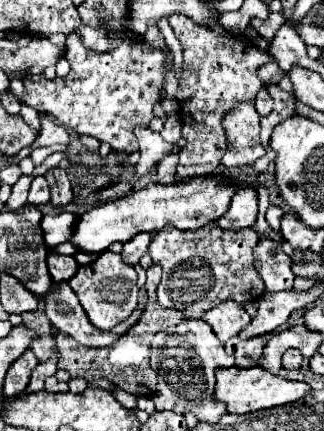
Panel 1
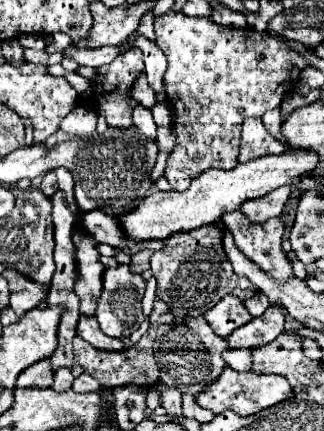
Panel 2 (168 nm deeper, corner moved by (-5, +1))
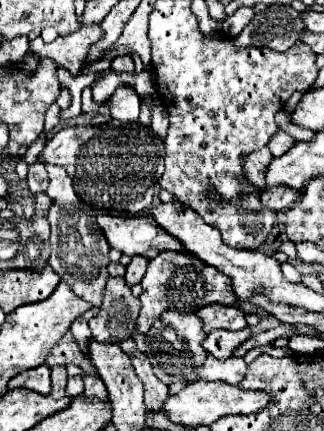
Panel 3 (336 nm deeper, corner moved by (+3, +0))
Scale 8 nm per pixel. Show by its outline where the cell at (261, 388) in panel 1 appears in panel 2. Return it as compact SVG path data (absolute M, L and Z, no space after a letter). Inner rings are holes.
M226 367L222 371L222 375L210 387L206 387L204 393L200 393L196 397L196 403L200 407L204 407L204 409L214 411L216 415L226 411L226 409L230 409L230 411L234 411L238 415L254 415L254 413L258 413L258 411L262 411L266 407L272 407L272 405L276 405L280 401L290 399L292 395L294 395L294 391L292 391L290 383L280 375L264 375L264 373L260 375L260 373L254 373L254 371L238 373L232 367Z

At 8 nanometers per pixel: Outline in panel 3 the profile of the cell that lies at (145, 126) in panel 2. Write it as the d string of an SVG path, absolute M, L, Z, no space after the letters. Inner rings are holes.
M120 84L110 96L110 116L122 122L136 122L140 110L140 96L128 86Z

